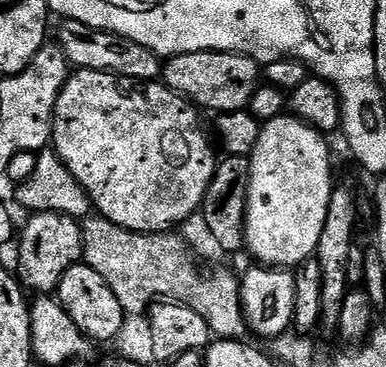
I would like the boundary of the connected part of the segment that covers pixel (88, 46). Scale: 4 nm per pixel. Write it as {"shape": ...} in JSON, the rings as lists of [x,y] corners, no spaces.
{"shape":[[[64,19],[60,24],[60,50],[68,56],[69,66],[76,69],[89,69],[112,73],[116,77],[129,77],[132,81],[152,83],[161,76],[162,58],[150,47],[142,47],[142,43],[134,43],[134,39],[119,37],[105,29],[91,29],[86,23],[78,23],[71,19]]]}

